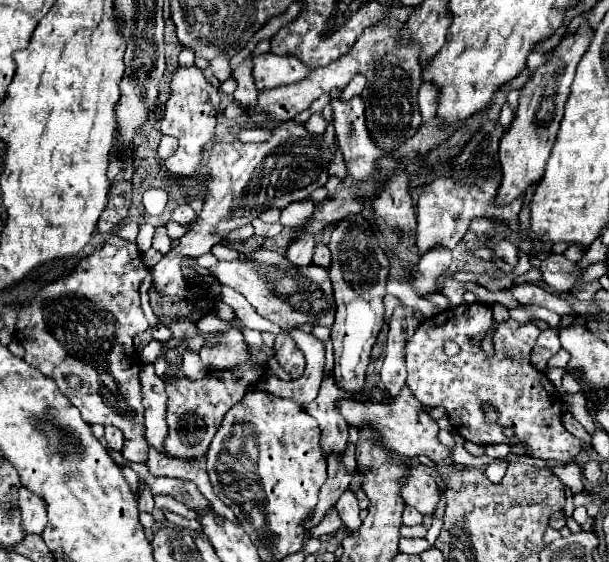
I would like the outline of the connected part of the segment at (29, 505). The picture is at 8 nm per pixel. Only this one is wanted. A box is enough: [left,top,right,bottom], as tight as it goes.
[18,487,46,535]

